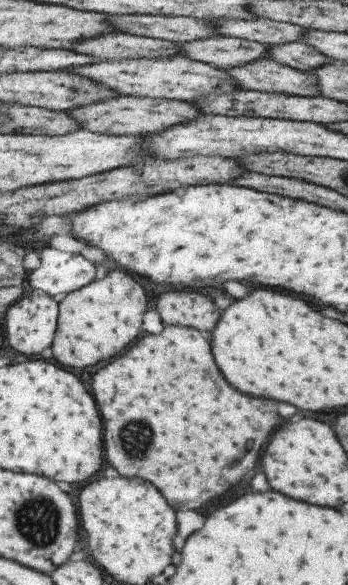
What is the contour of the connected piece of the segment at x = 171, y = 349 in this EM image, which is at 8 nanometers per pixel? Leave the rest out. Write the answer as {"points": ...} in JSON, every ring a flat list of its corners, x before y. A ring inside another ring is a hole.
{"points":[[167,326,161,334,149,334,145,338,141,338,141,342,137,342,137,346,133,346,133,350,125,352,121,358,115,358,109,366,101,368,95,376,93,376,93,394,97,394,97,402,101,406,101,414,105,418,105,458,109,464,113,464,121,476,131,478,131,476,139,476,145,480,151,480,163,494,165,498,169,498,169,502,173,502,173,506,177,506,177,510,199,510,205,504,209,504,213,498,219,498,221,494,225,494,229,488,233,488,235,484,239,484,247,474,251,474,255,470,255,464,261,456,261,452,267,448,267,438,271,436,271,432,281,424,281,414,279,414,279,402,275,400,261,400,261,398,253,398,247,396,243,392,239,392,237,388,233,388,225,376,221,374,213,354,211,354,211,342,209,342,211,334,203,334,196,328,186,326]]}

